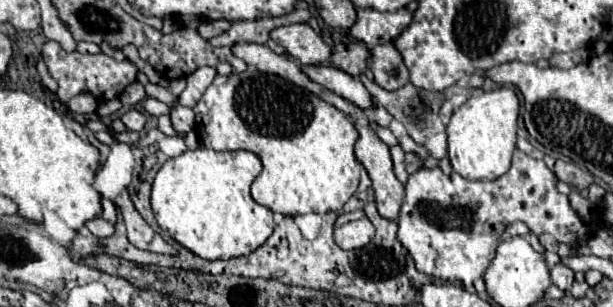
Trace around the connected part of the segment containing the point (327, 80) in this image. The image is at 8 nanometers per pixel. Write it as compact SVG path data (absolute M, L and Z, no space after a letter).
M326 65L326 67L302 67L302 71L312 81L316 81L318 85L326 87L328 91L332 91L332 93L348 99L348 101L352 101L358 107L362 107L362 109L372 109L374 107L372 97L364 89L364 85L358 79L352 79L346 71L330 67L330 65Z

